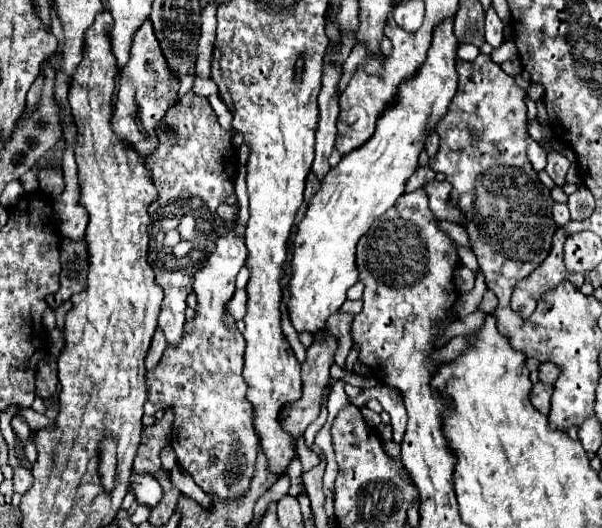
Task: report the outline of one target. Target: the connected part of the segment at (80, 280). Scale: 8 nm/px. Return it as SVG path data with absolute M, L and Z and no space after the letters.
M61 241L61 287L57 293L45 297L49 309L57 309L61 301L85 291L87 279L87 249L85 241Z

